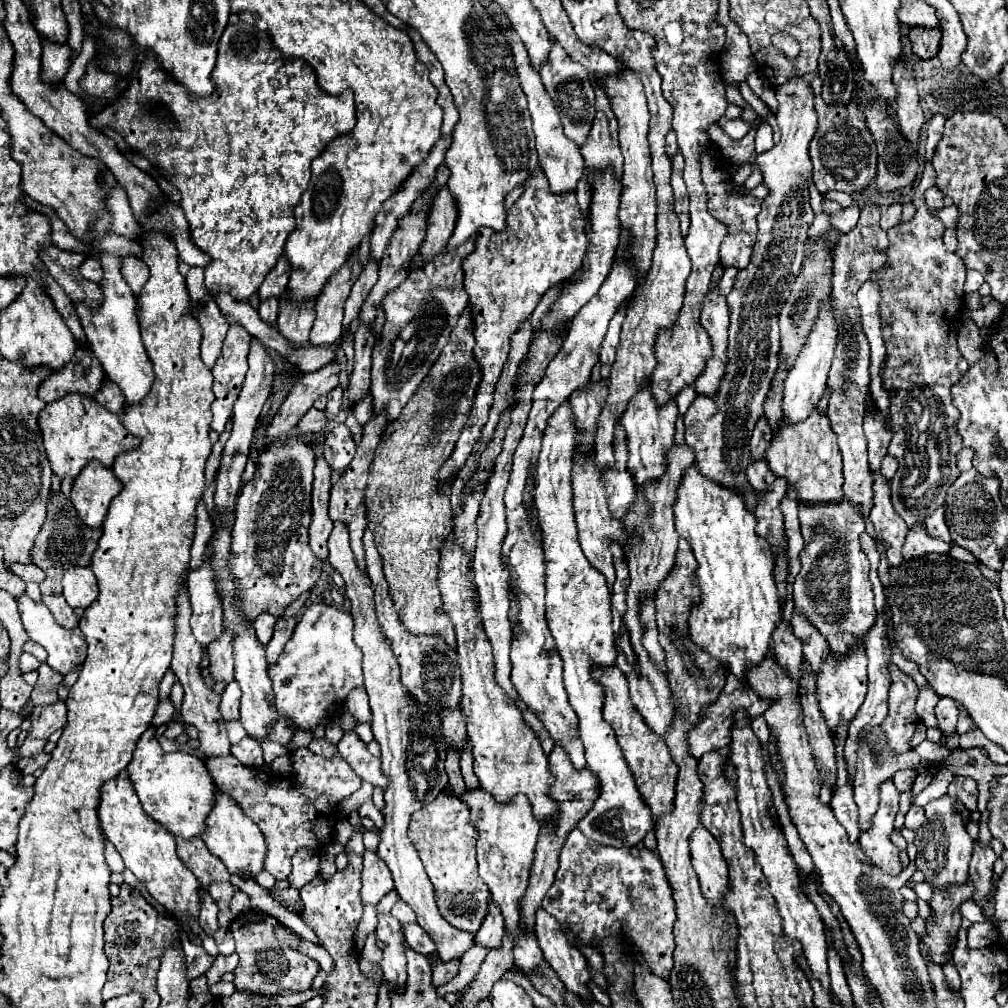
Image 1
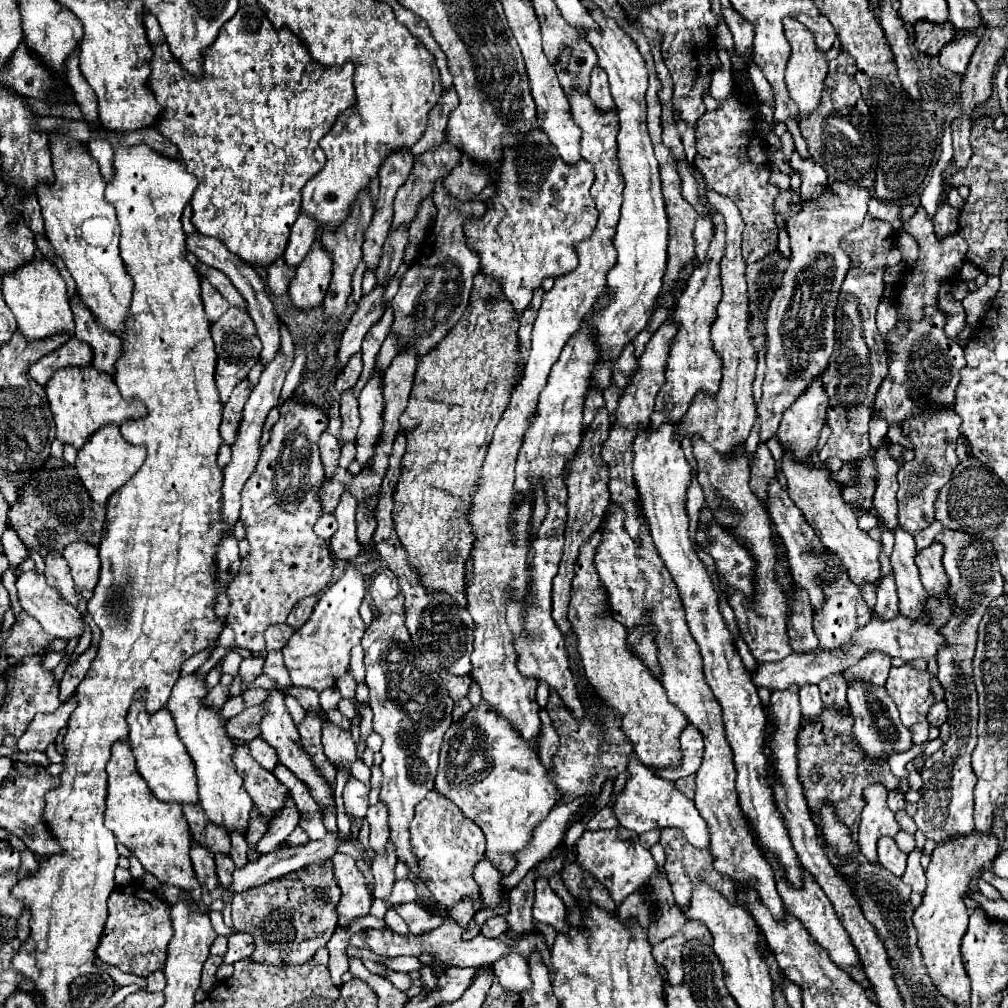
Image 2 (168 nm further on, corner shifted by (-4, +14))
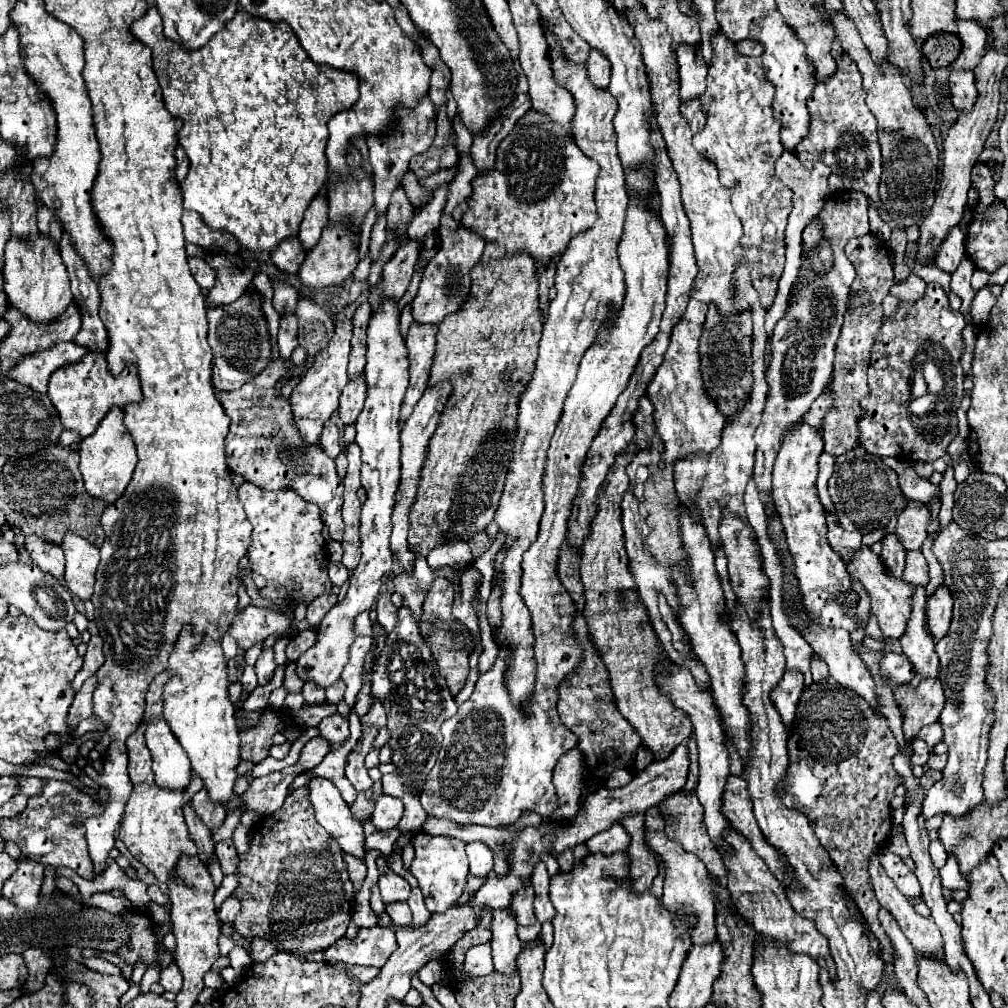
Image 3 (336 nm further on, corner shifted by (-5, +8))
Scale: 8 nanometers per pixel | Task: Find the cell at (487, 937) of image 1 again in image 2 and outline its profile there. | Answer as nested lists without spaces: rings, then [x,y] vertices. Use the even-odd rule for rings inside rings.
[[[482,859],[474,867],[474,879],[480,885],[480,891],[484,893],[484,899],[488,901],[488,909],[496,909],[502,901],[504,895],[500,893],[500,873],[492,865],[490,859]]]

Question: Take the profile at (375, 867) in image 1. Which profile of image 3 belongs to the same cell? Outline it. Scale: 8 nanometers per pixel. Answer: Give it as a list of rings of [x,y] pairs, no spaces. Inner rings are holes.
[[[381,795],[377,799],[377,805],[375,805],[371,821],[375,823],[377,829],[387,831],[387,829],[393,829],[399,823],[401,815],[403,815],[403,803],[401,803],[401,799],[391,797],[391,795]]]

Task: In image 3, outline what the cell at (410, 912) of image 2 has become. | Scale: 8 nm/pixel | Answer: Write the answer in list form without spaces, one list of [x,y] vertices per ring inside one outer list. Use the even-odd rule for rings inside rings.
[[[389,903],[385,907],[389,917],[397,927],[409,927],[411,925],[411,909],[407,903]]]

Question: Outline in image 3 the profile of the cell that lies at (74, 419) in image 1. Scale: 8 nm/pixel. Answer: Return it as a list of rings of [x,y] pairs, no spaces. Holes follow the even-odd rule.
[[[89,351],[79,363],[65,365],[57,373],[53,373],[49,379],[47,395],[53,401],[55,409],[59,411],[63,427],[67,431],[77,431],[83,439],[89,437],[99,427],[103,417],[113,407],[125,409],[129,403],[141,403],[143,401],[141,385],[137,379],[137,369],[133,365],[129,365],[123,369],[123,373],[119,377],[113,377],[109,373],[105,355],[99,351]]]

